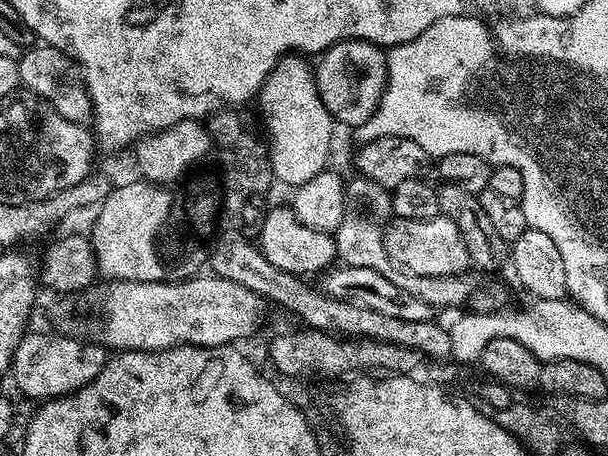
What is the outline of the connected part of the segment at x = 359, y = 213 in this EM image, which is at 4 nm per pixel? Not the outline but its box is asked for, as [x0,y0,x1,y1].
[335,176,477,308]

